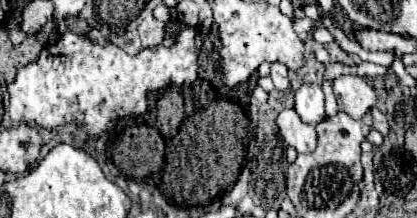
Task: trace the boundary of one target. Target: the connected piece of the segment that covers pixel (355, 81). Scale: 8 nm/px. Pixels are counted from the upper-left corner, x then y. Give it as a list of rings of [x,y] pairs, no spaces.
[[[340,75],[332,83],[340,111],[362,119],[376,105],[376,91],[358,75]]]

